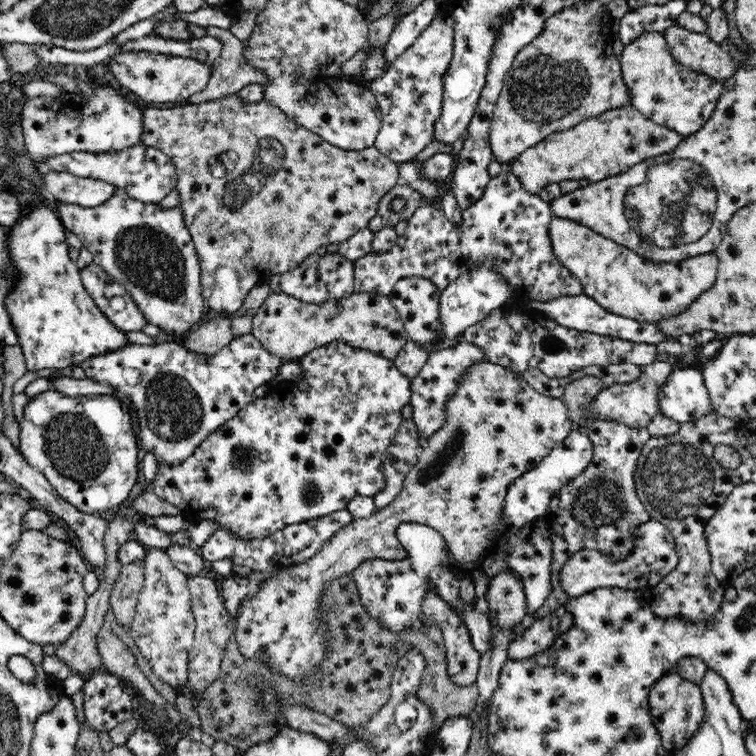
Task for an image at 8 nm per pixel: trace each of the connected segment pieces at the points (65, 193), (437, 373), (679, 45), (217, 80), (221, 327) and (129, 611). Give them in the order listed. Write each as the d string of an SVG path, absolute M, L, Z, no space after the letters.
M43 172L43 193L66 204L95 207L114 196L113 184L94 177L76 176L70 172Z
M460 341L456 346L451 346L450 343L429 350L428 360L426 365L420 370L420 373L411 381L412 396L410 396L410 405L412 406L412 421L418 427L419 438L427 440L433 436L434 432L438 432L444 422L446 422L446 402L456 394L458 383L461 377L470 369L476 362L482 362L486 359L484 349L475 346L474 344Z
M676 24L662 34L672 57L688 69L720 80L730 78L736 72L737 64L730 52L722 50L721 44L714 43L707 33L690 32Z
M207 26L206 31L208 32L206 35L218 38L222 42L222 52L219 61L213 65L206 88L189 96L190 103L200 104L217 100L230 94L237 94L248 84L266 84L270 81L265 72L249 64L245 58L245 46L229 29Z
M212 315L206 324L197 325L195 329L194 332L188 334L184 346L191 352L207 357L218 353L235 338L232 333L231 320L217 315Z
M135 560L122 565L117 579L109 604L117 622L127 628L134 620L139 594L145 582L144 561Z

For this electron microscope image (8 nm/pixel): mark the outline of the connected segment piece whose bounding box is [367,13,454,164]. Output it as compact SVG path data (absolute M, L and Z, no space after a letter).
M439 13L381 77L367 83L367 92L376 97L382 112L382 126L375 147L392 162L412 161L434 140L434 124L442 115L442 78L454 50L453 26L454 15L443 17Z

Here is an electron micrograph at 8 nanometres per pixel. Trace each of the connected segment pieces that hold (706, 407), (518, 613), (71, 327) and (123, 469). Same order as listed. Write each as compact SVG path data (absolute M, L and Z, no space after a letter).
M680 364L673 371L669 382L660 386L658 412L678 421L690 422L712 413L712 403L700 368Z
M500 572L488 587L485 604L503 632L510 632L527 614L523 585L517 574Z
M47 200L39 205L26 205L23 212L18 218L18 222L14 226L8 227L8 253L10 253L10 263L14 263L20 272L18 272L18 284L12 288L12 292L6 296L5 306L8 309L8 314L11 315L13 326L18 334L18 341L22 348L24 359L26 359L27 370L36 372L43 369L62 369L69 370L73 367L80 367L81 363L90 360L92 357L106 355L110 352L123 350L125 347L131 346L131 342L127 338L127 333L113 326L112 322L104 315L104 312L95 304L94 299L88 294L83 282L81 281L81 270L76 265L76 261L72 261L68 255L69 244L67 243L67 230L64 228L62 221L58 217L57 212L52 208Z
M49 388L29 398L20 420L19 451L80 512L98 515L130 496L138 476L138 442L128 402L117 394L64 396Z

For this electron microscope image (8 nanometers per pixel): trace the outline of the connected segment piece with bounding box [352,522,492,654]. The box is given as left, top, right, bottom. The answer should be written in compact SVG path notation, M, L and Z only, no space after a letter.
M405 522L396 528L396 537L405 548L407 555L402 560L366 560L356 570L352 577L360 595L361 603L367 613L392 632L402 632L404 628L417 624L422 616L422 600L426 594L437 594L454 610L459 612L468 634L471 636L473 647L480 653L492 648L490 621L486 613L480 609L480 602L473 596L475 605L462 605L460 601L461 578L457 578L452 567L448 567L449 546L446 539L430 526L416 522Z

